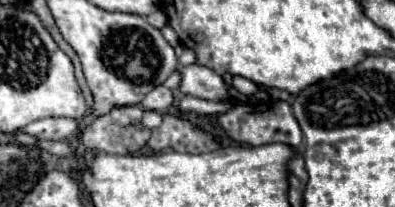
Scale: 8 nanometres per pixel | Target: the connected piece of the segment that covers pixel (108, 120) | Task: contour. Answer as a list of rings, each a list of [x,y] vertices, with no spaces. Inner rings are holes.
[[[123,106],[97,118],[81,132],[87,150],[107,154],[137,154],[149,140],[149,130],[141,124],[139,106]]]

